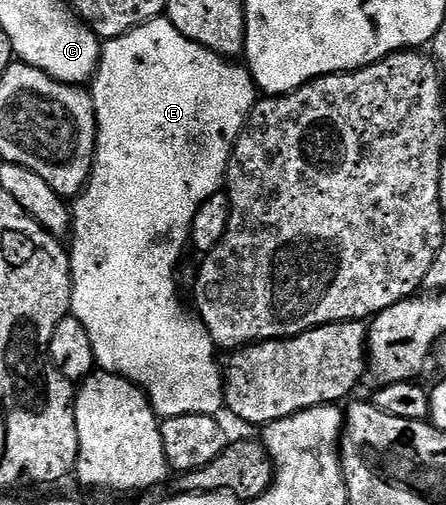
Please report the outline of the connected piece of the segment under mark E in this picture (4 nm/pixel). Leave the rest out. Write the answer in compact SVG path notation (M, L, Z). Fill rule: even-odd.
M166 17L150 19L132 27L120 39L109 39L102 44L99 52L99 67L89 83L93 109L95 110L95 146L91 160L91 175L83 192L74 200L70 208L71 230L69 232L69 254L71 256L71 310L70 314L89 333L89 341L93 345L96 364L112 375L119 375L130 383L135 383L151 400L151 408L155 414L168 419L182 415L214 415L220 414L225 407L223 398L223 372L221 359L218 359L217 348L213 337L209 337L209 329L179 300L179 291L175 288L175 270L179 267L179 258L183 255L183 246L188 246L191 238L193 217L197 217L197 209L209 201L209 197L220 194L224 190L227 177L227 162L235 148L235 142L243 132L247 118L257 102L257 88L251 79L251 72L246 66L234 67L215 51L205 49L193 41L189 41L175 28Z

